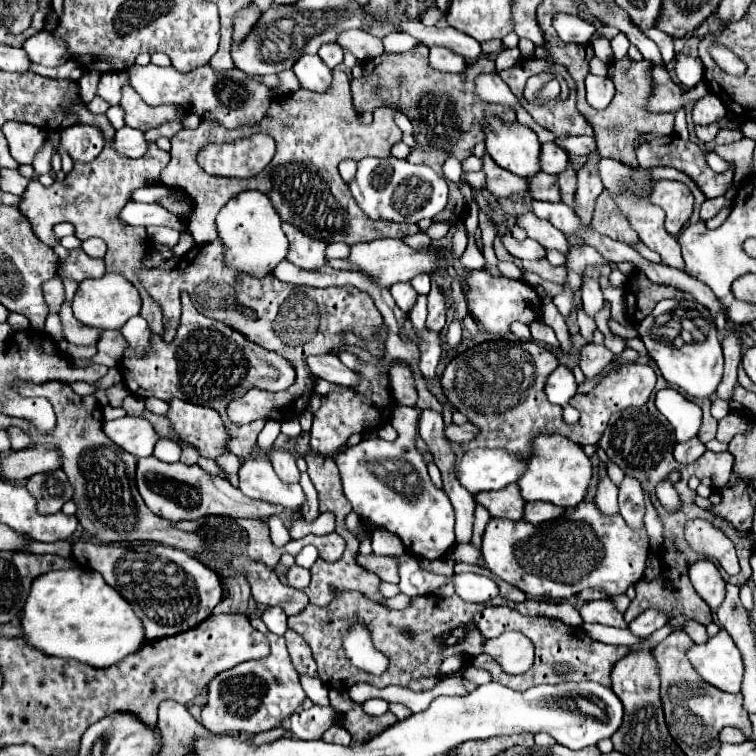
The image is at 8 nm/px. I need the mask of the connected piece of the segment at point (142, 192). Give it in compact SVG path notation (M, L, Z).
M153 185L153 187L143 187L143 189L137 189L133 193L133 199L135 201L147 201L147 203L159 203L161 199L169 197L171 189L165 187L165 185Z

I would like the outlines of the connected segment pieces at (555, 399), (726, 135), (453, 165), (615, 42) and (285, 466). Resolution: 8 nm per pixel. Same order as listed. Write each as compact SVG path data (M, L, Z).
M559 365L547 379L547 385L545 385L545 393L547 393L547 399L555 405L567 405L569 399L577 393L577 383L575 383L575 377L571 373L569 367L565 365Z
M721 129L719 135L715 137L715 141L705 143L705 149L713 149L713 145L723 145L723 143L731 143L731 141L739 141L743 137L743 133L739 129Z
M447 159L447 161L445 161L445 165L443 165L443 175L445 175L447 179L453 179L453 181L459 182L461 174L461 163L457 161L457 159Z
M619 33L617 37L611 39L611 47L613 47L613 61L621 61L627 55L629 49L629 41L623 33Z
M273 449L269 457L275 473L283 483L299 483L299 469L295 465L295 457L287 449Z

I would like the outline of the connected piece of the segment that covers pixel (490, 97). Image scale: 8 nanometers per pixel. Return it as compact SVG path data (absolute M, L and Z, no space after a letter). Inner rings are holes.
M489 73L489 75L479 75L477 77L477 95L483 99L483 101L489 101L489 103L501 103L501 105L509 105L515 113L517 113L517 121L519 123L525 123L527 127L531 127L537 137L541 139L541 143L547 143L547 141L555 141L555 135L551 135L551 131L543 129L541 125L537 125L529 113L521 107L519 99L511 93L511 89L505 85L505 81L497 75L497 73Z

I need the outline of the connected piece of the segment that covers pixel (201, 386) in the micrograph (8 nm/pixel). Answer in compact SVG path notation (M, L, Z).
M181 295L181 323L177 327L177 335L171 343L161 341L159 335L151 337L151 353L143 359L121 359L121 375L127 389L143 399L155 395L163 401L171 401L171 397L179 397L183 401L191 401L195 405L213 407L223 417L227 431L231 433L229 449L237 457L247 457L253 453L257 435L261 433L268 418L259 419L246 425L235 425L229 421L225 413L225 403L243 397L249 389L275 389L289 387L295 381L295 369L283 357L261 349L251 343L247 337L237 333L235 329L217 323L215 319L207 319L201 315L191 303L189 295Z

